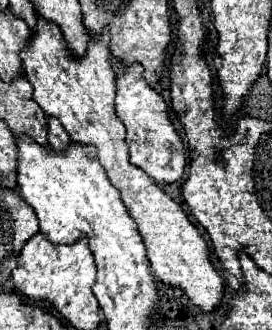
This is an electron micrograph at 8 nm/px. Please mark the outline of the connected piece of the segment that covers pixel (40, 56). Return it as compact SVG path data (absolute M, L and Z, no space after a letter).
M38 16L38 30L32 34L30 44L22 52L24 72L34 88L34 102L40 104L46 116L58 118L76 144L96 148L94 156L106 170L112 186L118 188L128 214L136 222L150 266L158 280L166 286L180 288L194 306L198 306L204 314L212 314L222 302L224 278L212 266L208 244L188 220L184 210L164 190L160 190L160 186L144 174L144 170L132 166L128 160L126 130L114 114L116 72L110 64L108 42L108 32L102 32L98 38L90 38L86 56L76 60L68 54L60 28Z

